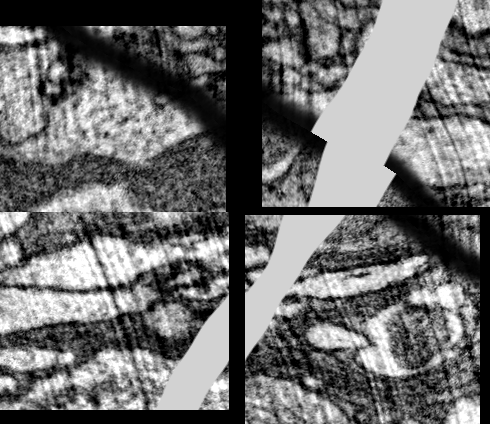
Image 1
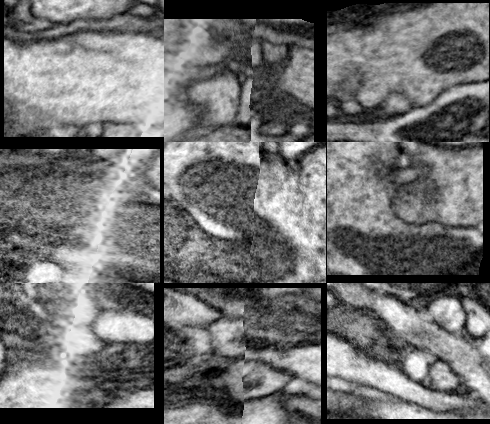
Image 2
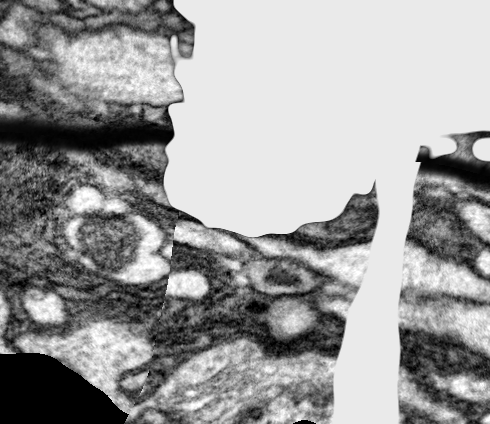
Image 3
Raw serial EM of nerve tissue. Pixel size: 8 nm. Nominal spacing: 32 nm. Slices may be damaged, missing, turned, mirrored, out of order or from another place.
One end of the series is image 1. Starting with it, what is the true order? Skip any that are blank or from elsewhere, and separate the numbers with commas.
1, 3, 2

